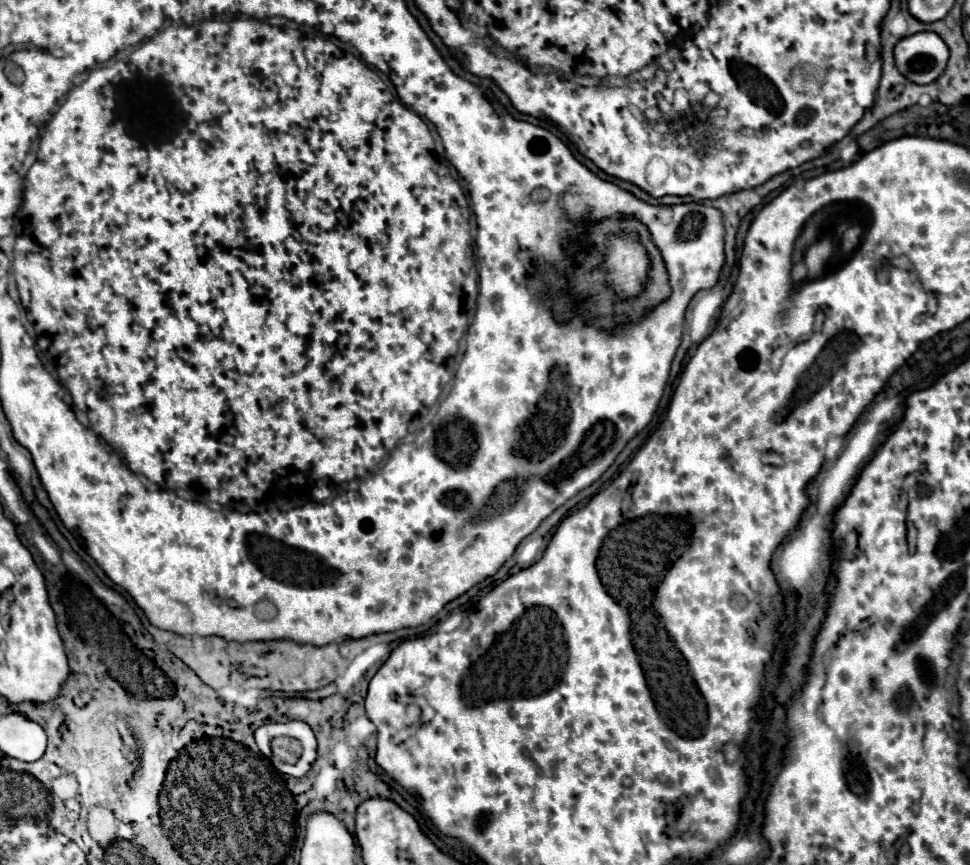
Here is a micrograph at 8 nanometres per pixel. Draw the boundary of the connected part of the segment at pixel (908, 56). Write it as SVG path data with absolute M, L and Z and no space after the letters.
M917 32L901 38L895 46L899 72L915 84L935 82L947 68L949 48L935 32Z

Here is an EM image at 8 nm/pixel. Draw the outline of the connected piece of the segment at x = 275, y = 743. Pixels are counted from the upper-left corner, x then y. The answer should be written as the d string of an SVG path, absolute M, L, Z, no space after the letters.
M299 720L285 724L265 724L255 730L255 742L277 772L295 778L303 776L317 756L315 734L309 724Z

